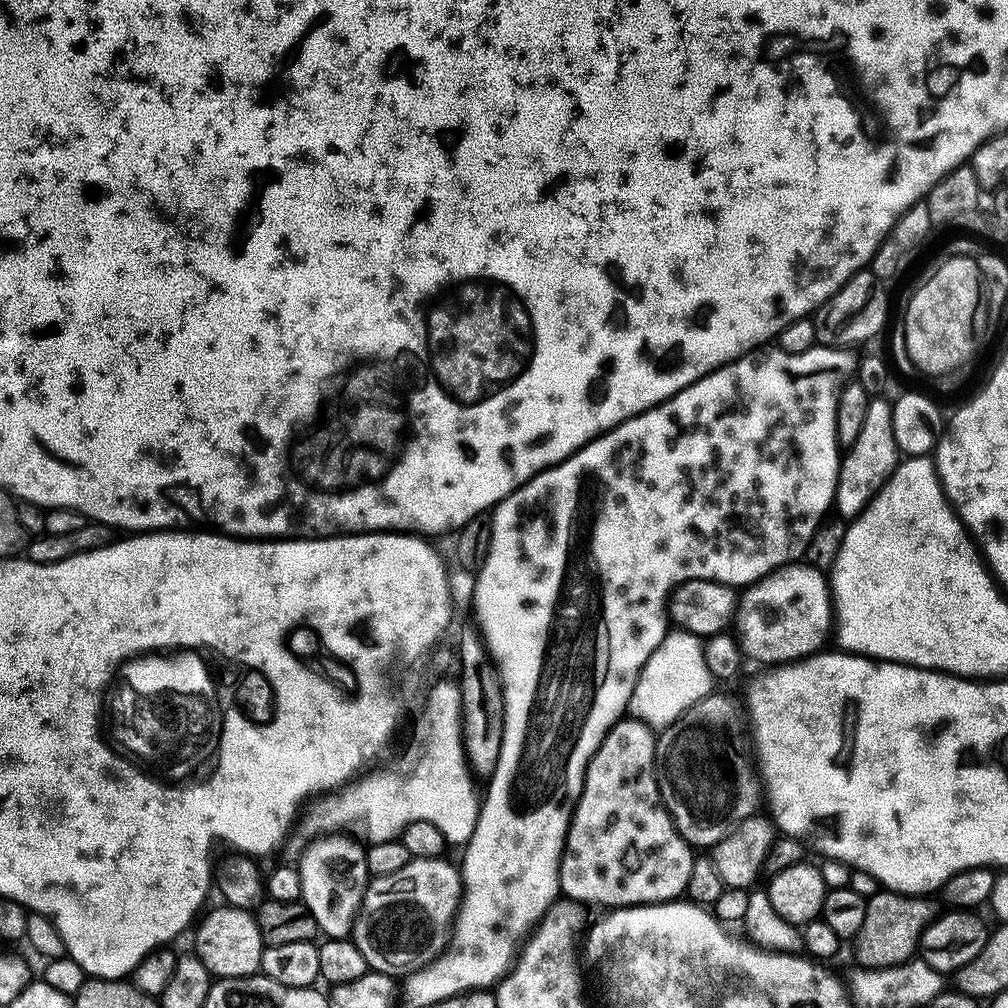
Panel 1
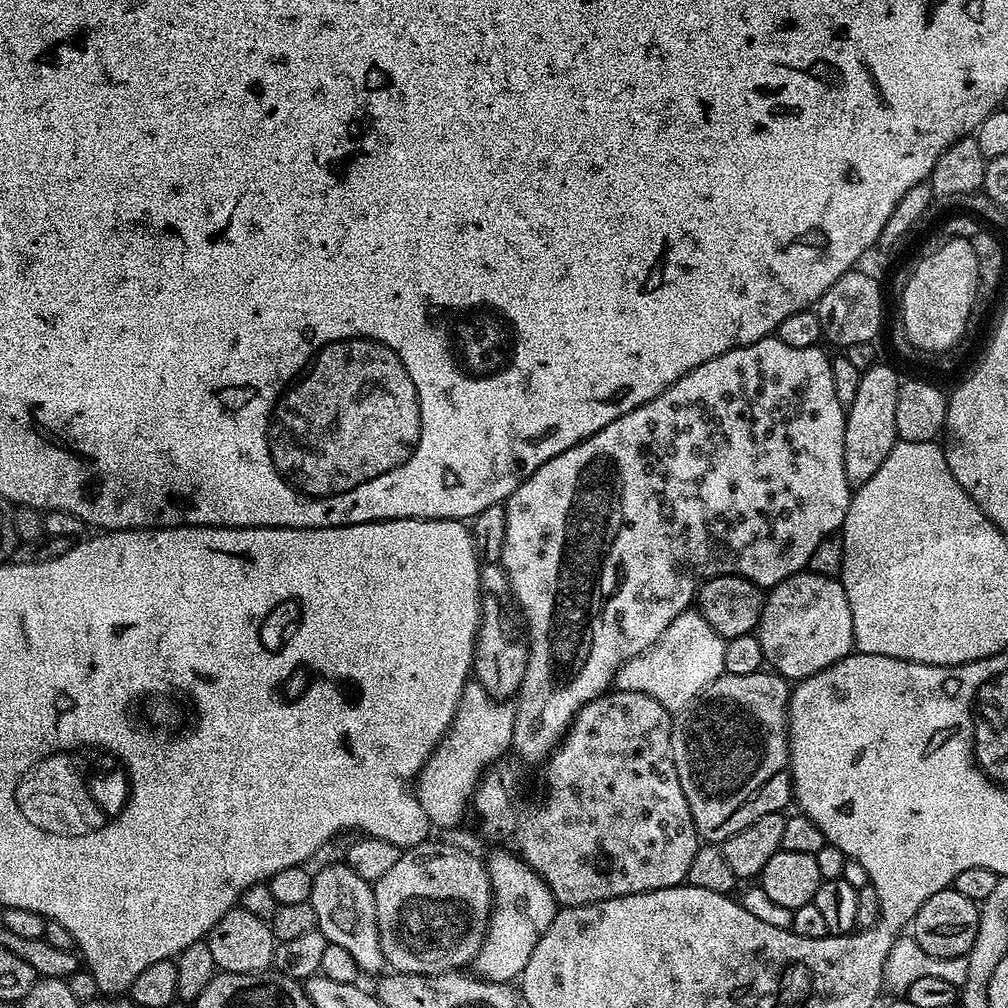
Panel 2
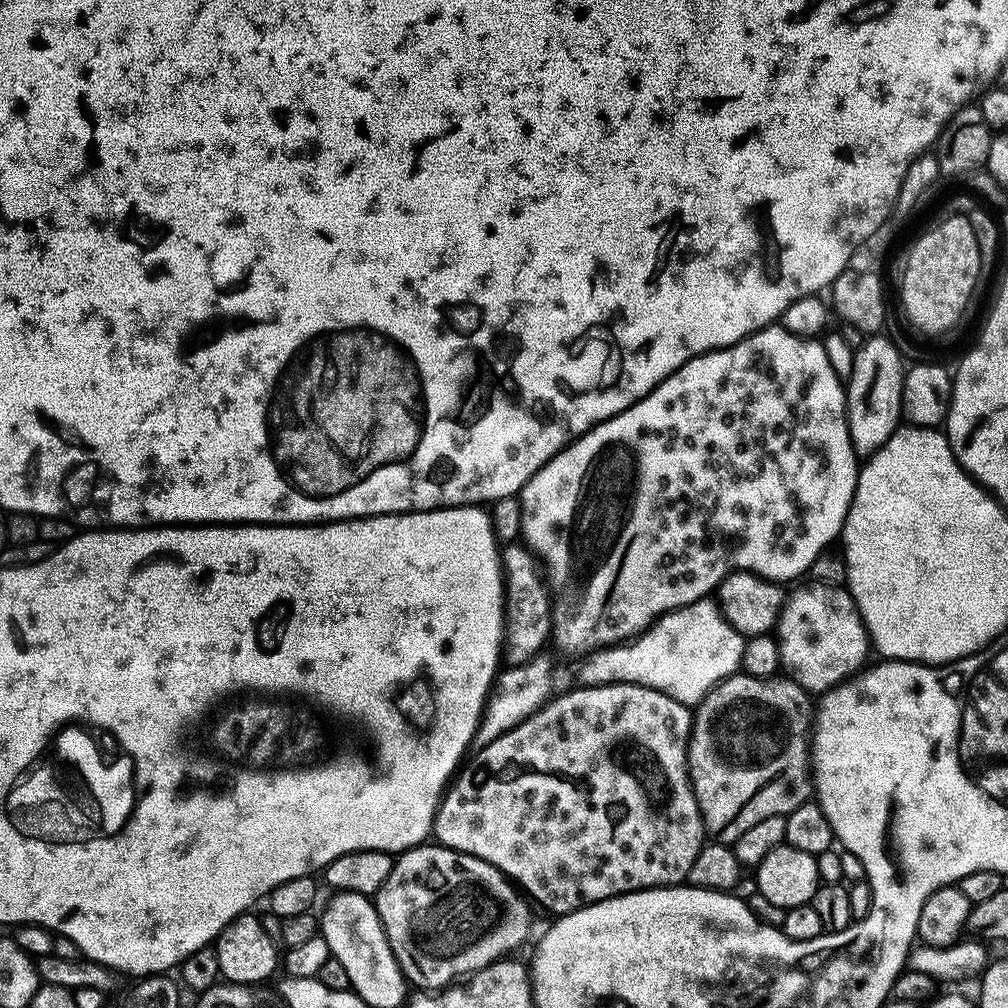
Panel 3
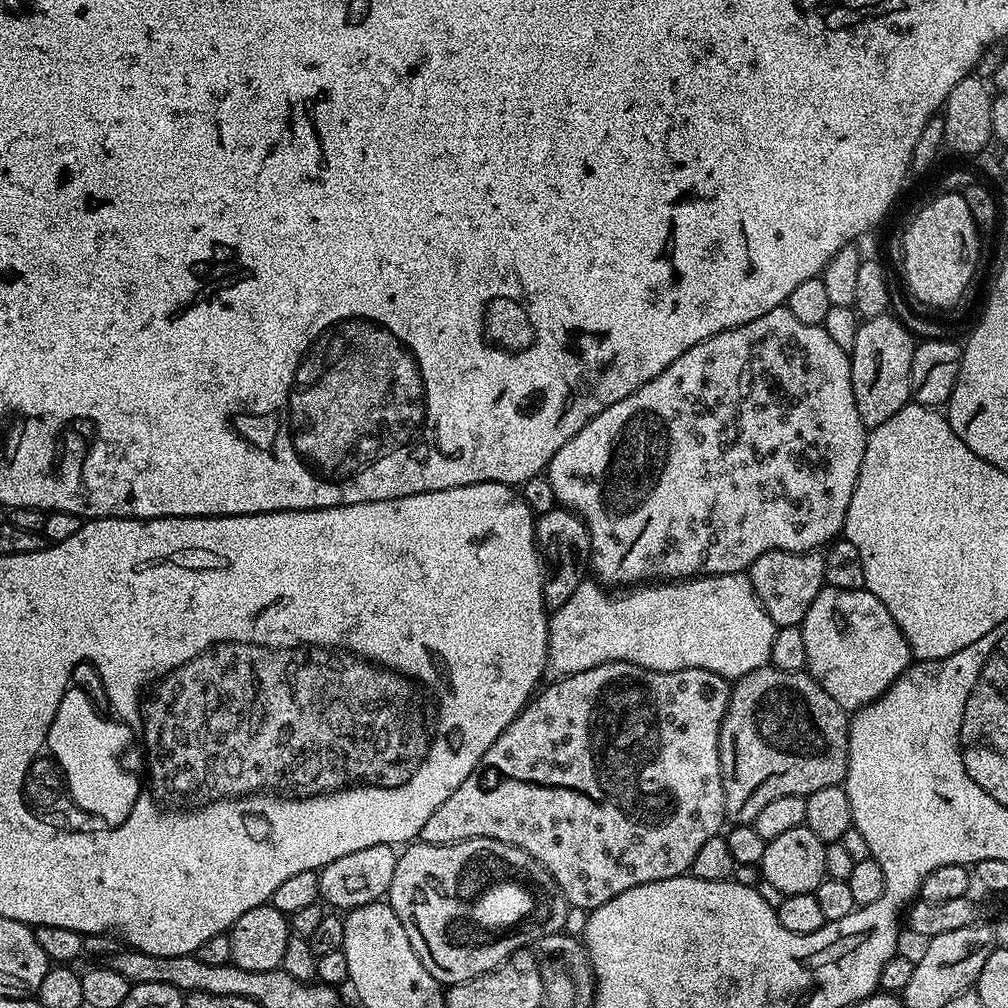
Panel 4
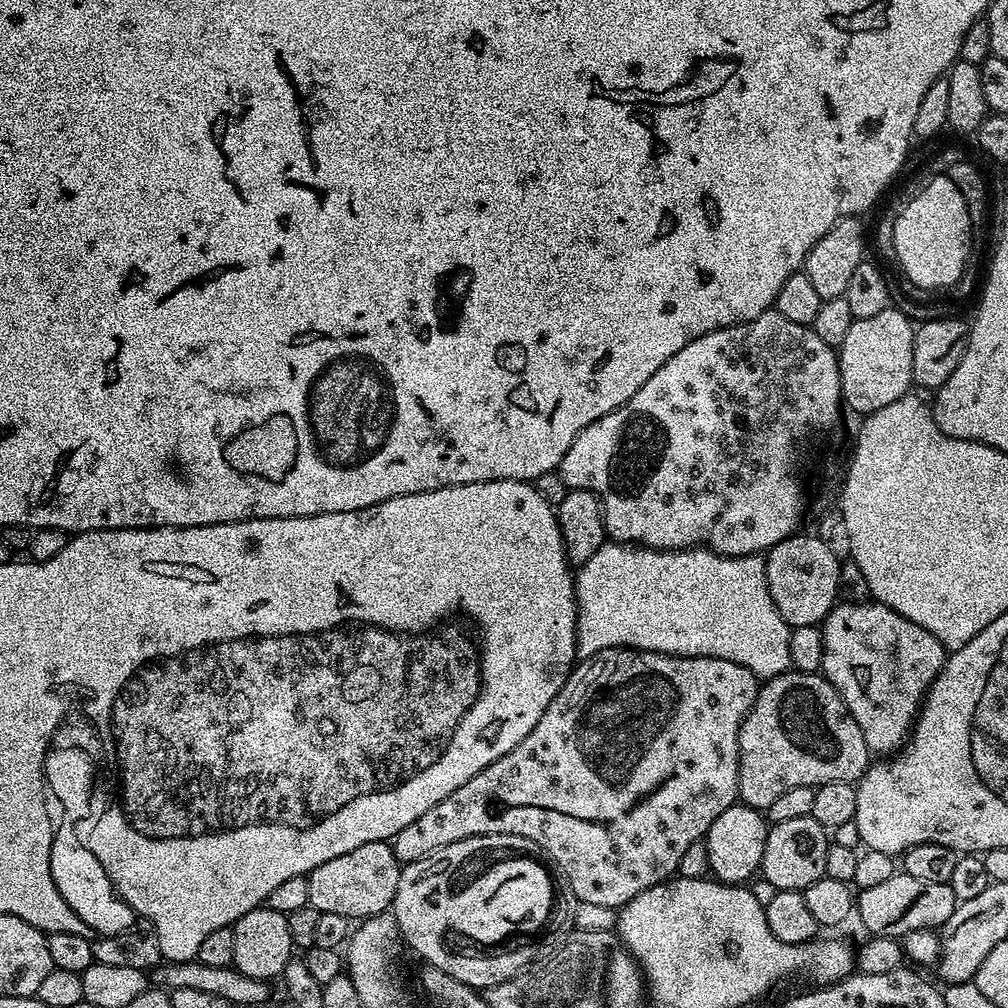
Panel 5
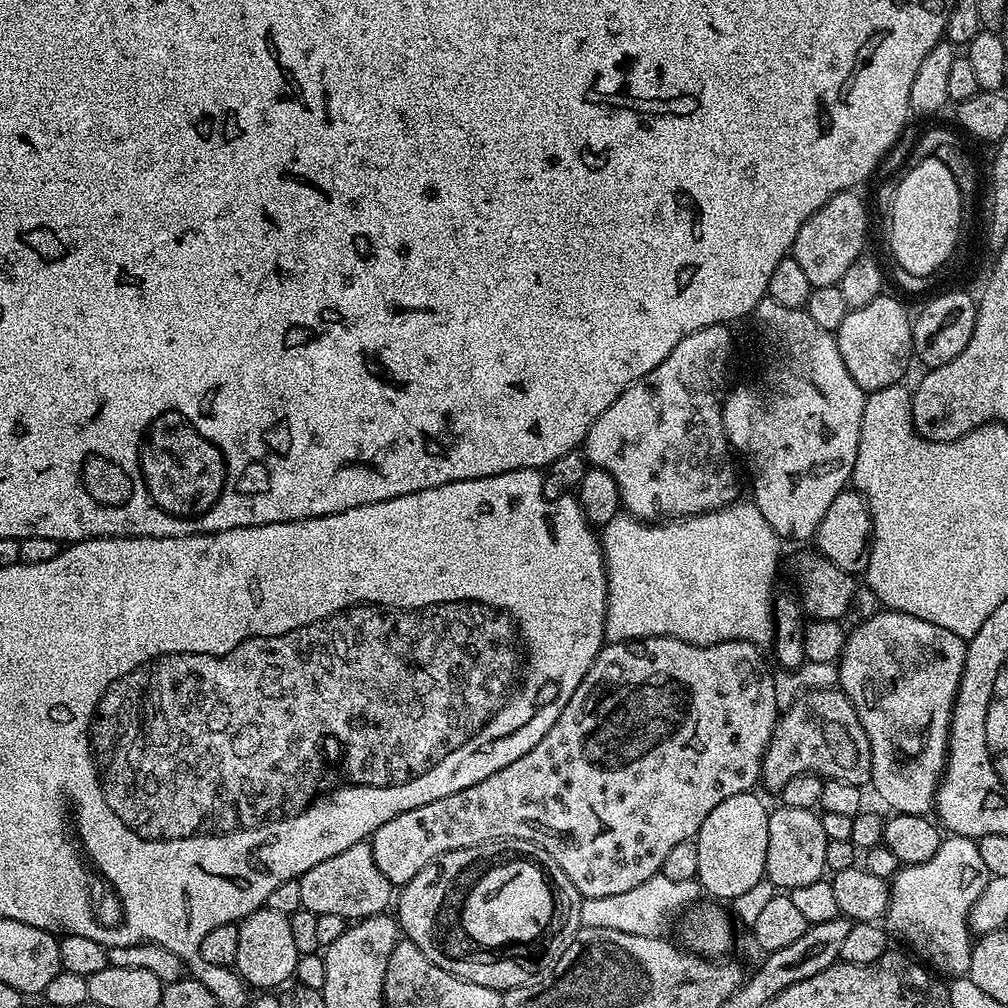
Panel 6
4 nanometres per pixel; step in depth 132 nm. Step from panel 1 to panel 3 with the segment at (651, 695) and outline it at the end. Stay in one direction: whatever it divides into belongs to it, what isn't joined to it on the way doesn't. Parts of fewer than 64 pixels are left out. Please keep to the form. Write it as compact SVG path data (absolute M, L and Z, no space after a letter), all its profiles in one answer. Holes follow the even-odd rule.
M711 599L696 600L675 612L665 612L651 628L640 633L627 646L609 646L597 650L587 657L580 668L579 683L584 686L597 684L641 684L664 692L670 698L689 706L700 701L722 680L727 680L741 667L743 662L745 637L724 617L719 603Z

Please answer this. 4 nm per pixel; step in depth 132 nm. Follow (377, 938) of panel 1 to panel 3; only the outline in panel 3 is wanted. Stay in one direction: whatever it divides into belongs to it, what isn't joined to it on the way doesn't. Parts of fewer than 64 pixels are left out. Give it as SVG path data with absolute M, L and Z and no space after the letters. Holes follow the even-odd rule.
M435 842L427 843L409 847L395 857L390 878L377 890L374 903L407 979L417 989L439 990L515 953L512 951L527 938L532 928L532 912L528 909L529 901L490 862L465 852L455 852L453 848L442 848ZM480 896L500 899L504 905L491 908L480 901Z

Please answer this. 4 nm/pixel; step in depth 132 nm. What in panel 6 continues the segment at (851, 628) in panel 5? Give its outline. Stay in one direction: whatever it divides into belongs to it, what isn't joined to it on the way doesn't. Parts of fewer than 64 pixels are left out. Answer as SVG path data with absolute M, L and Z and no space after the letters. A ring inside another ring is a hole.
M891 610L876 612L874 618L855 625L847 633L844 649L838 659L838 688L854 706L862 722L862 730L866 730L866 738L870 742L870 788L880 795L882 803L892 807L893 813L928 814L933 811L936 792L940 789L940 777L944 775L944 766L948 762L950 722L967 649L967 643L951 630Z

